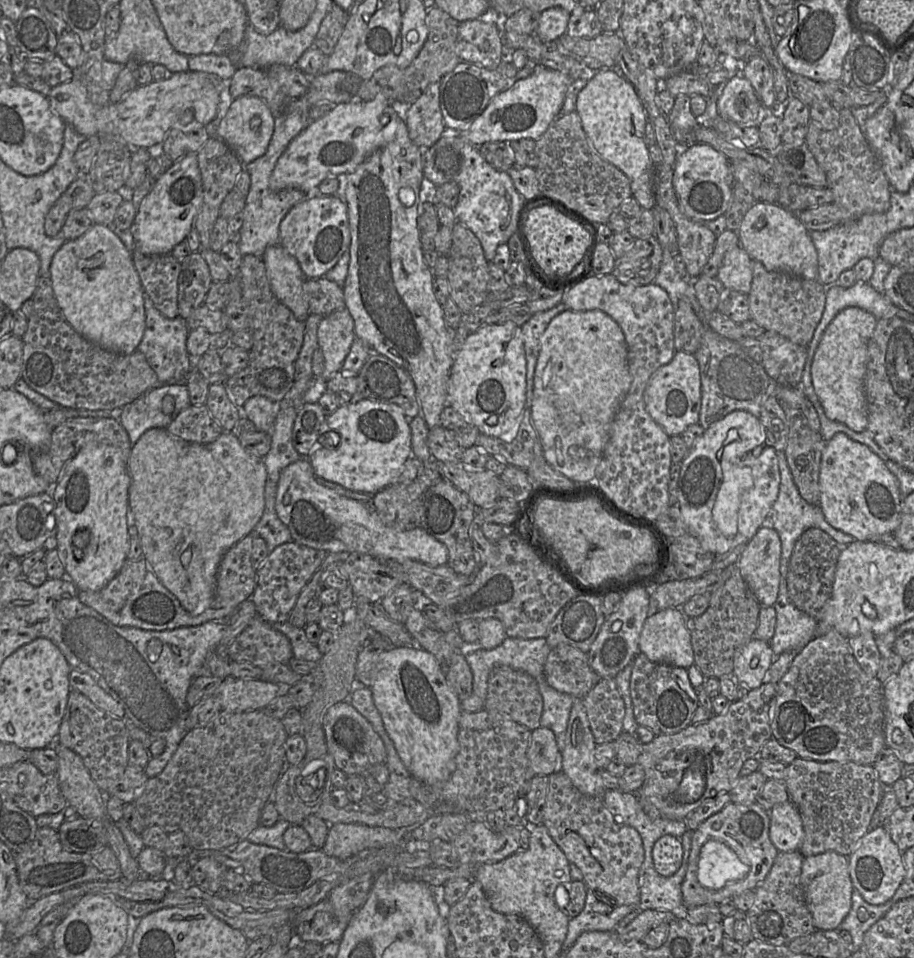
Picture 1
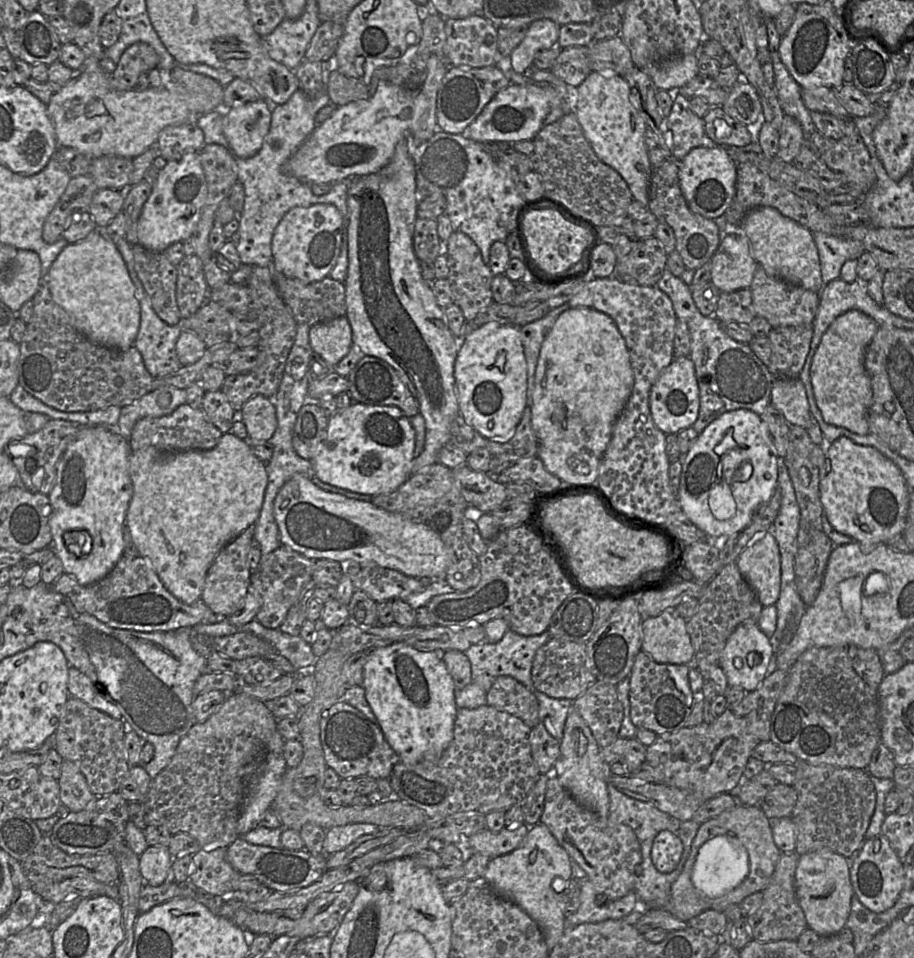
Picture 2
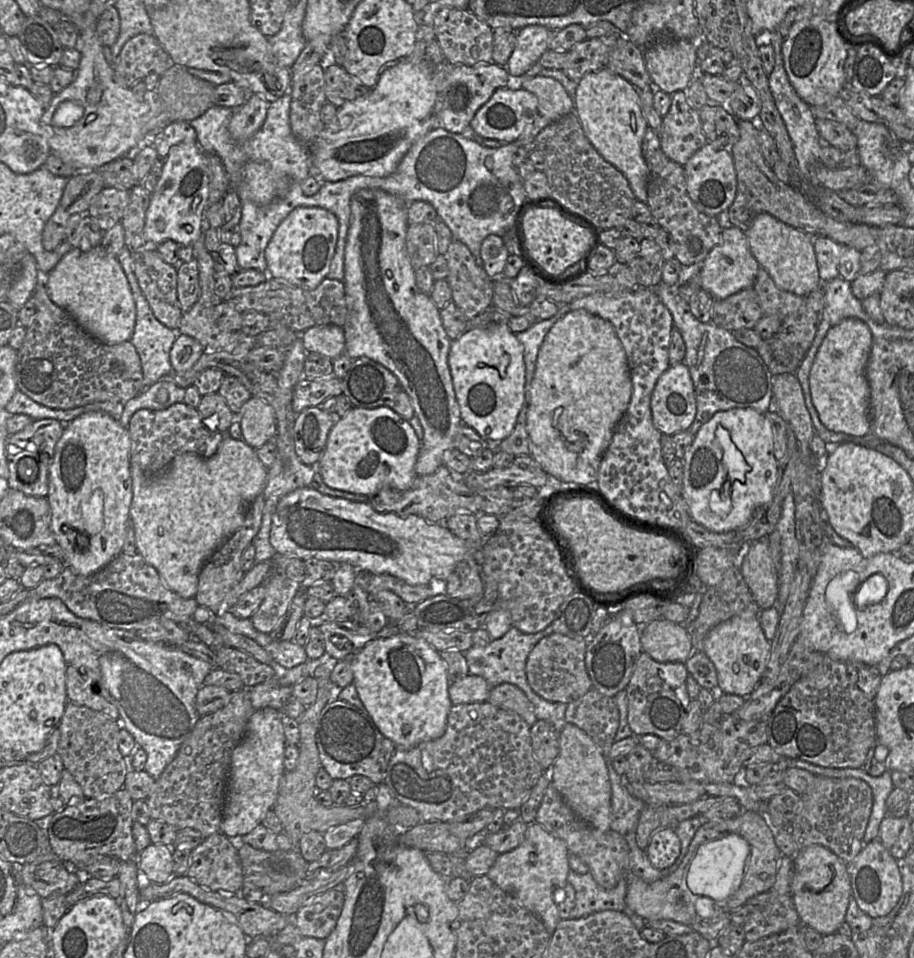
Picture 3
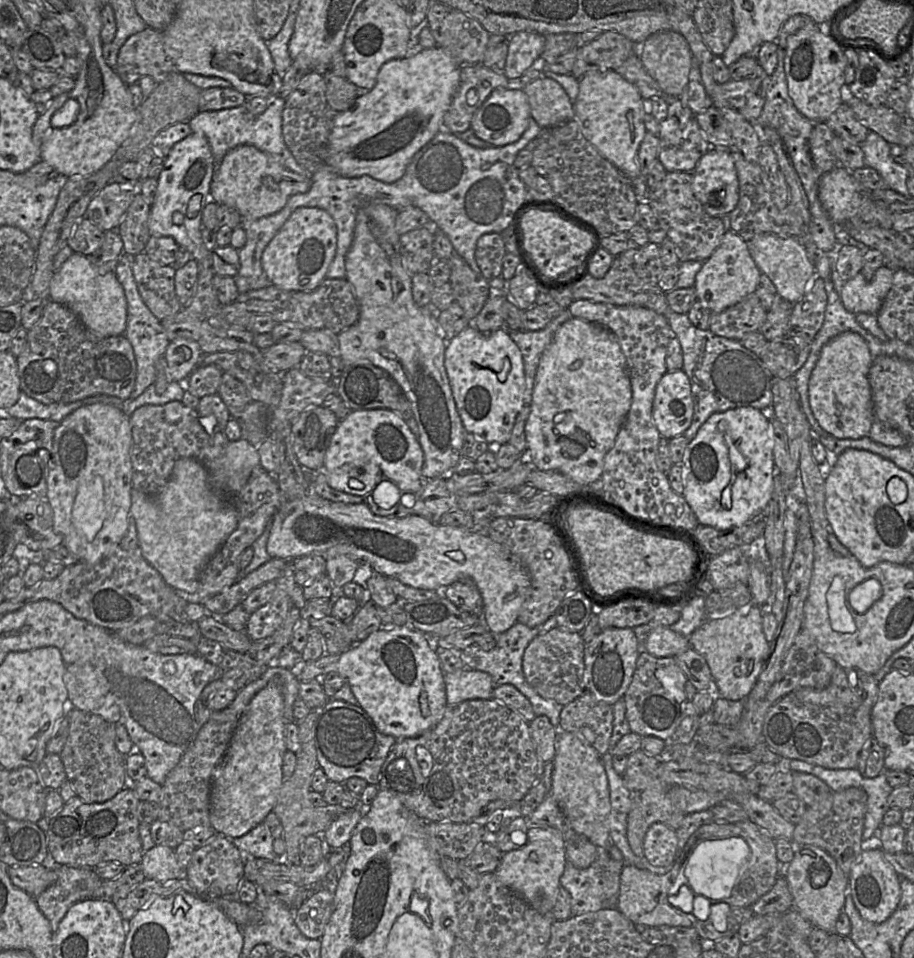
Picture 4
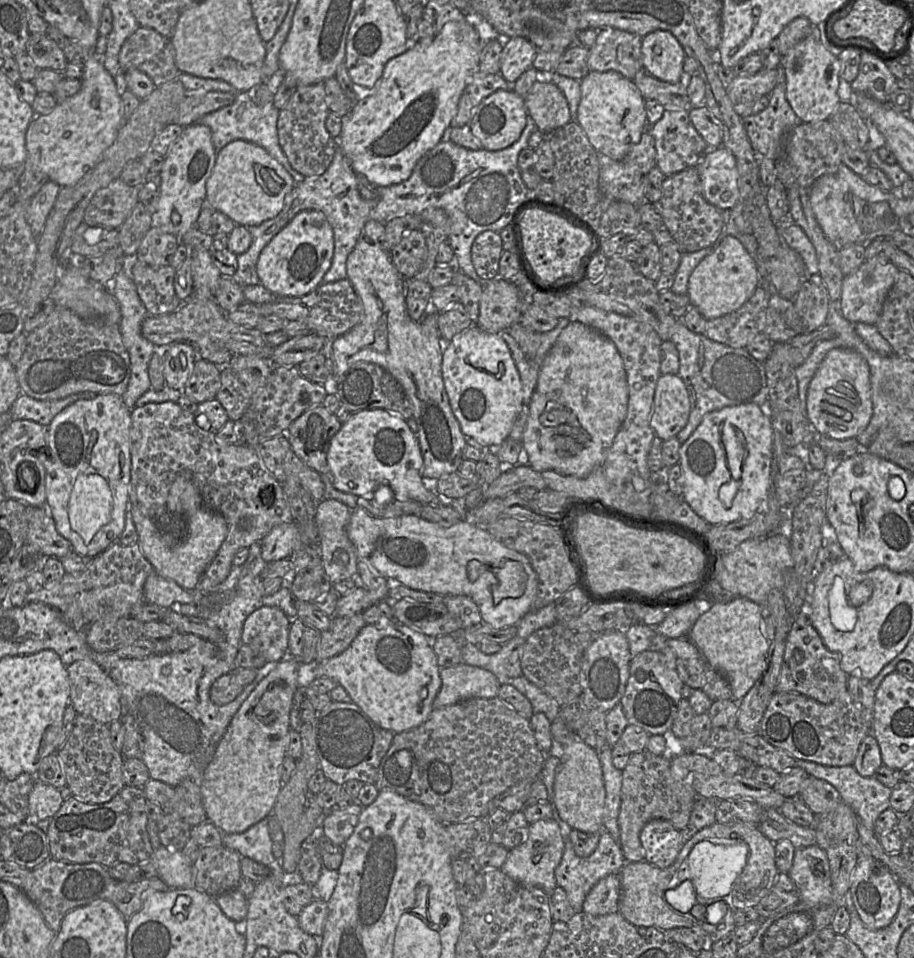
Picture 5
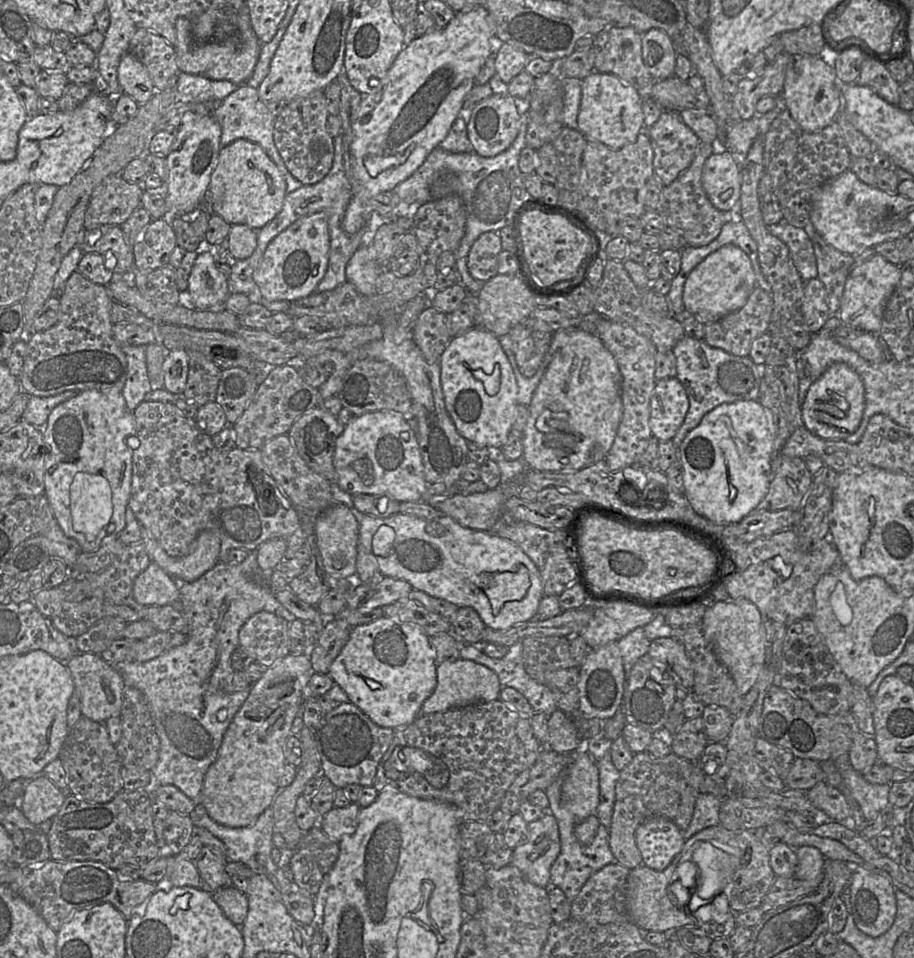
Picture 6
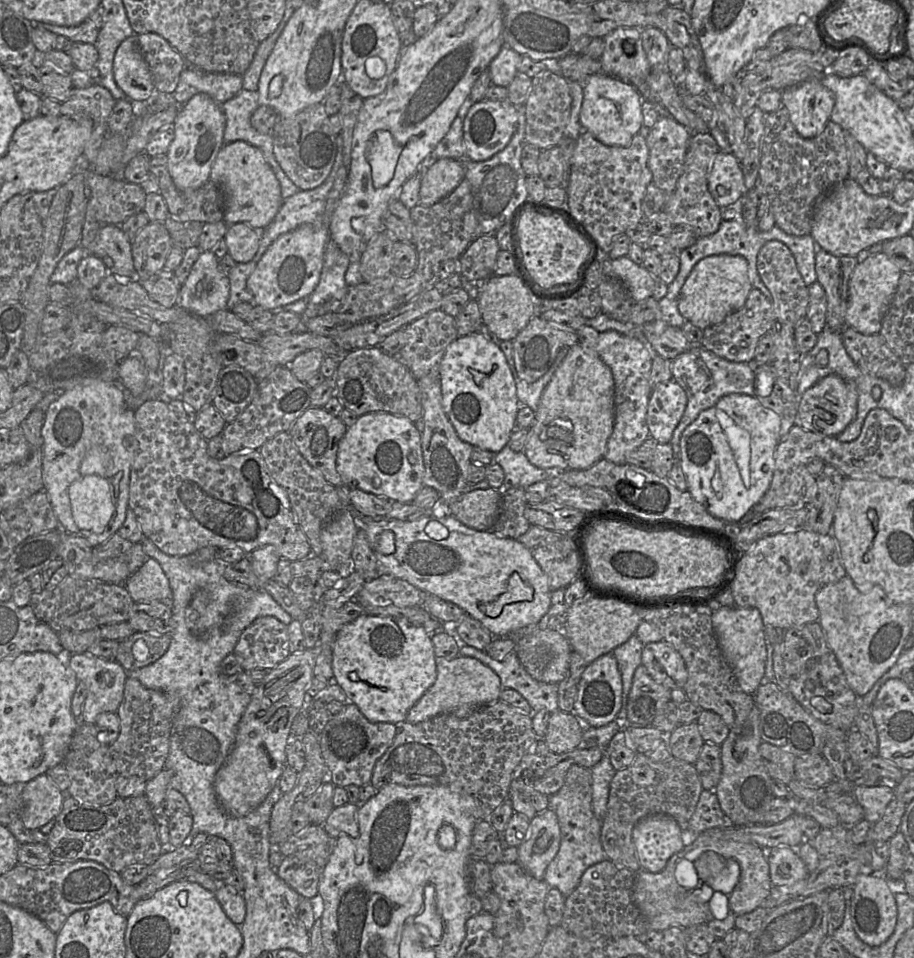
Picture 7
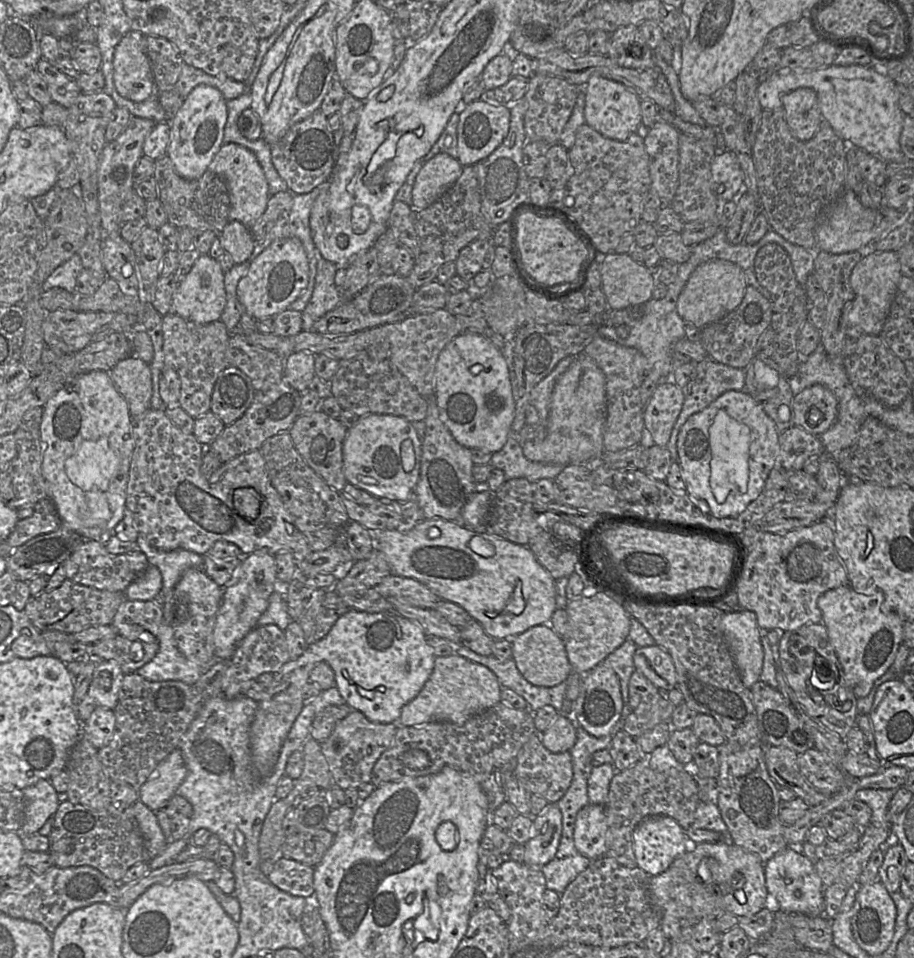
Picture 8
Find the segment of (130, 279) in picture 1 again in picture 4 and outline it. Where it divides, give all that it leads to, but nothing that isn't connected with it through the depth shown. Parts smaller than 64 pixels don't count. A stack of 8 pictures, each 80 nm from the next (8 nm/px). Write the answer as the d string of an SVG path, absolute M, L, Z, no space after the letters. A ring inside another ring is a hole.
M73 253L55 271L49 286L49 298L73 311L82 323L96 335L124 335L127 326L127 300L115 272L100 274L88 256Z

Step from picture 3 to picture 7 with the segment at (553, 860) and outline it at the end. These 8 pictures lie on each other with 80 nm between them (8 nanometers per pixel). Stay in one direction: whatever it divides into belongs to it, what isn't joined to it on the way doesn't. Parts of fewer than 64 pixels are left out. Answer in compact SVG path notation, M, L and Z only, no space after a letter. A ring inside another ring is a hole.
M548 808L530 820L529 837L518 847L518 863L526 872L543 880L549 863L560 847L560 826L556 813Z

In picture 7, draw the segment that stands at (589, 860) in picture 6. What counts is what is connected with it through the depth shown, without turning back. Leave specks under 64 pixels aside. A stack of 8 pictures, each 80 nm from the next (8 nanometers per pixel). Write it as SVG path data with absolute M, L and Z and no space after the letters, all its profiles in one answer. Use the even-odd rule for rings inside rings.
M572 765L561 789L549 797L549 808L558 818L560 847L546 868L544 880L567 898L579 885L583 873L590 866L609 859L601 843L602 820L596 818L592 812L591 770Z

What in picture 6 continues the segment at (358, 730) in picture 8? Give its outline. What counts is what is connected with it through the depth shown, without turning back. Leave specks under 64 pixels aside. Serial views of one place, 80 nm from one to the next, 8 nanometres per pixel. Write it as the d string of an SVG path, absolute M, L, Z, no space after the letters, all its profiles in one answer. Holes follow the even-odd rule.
M340 703L338 707L326 713L320 728L316 730L317 747L322 764L321 774L336 788L344 788L349 784L372 786L378 764L388 750L394 732L392 728L374 724L353 703Z

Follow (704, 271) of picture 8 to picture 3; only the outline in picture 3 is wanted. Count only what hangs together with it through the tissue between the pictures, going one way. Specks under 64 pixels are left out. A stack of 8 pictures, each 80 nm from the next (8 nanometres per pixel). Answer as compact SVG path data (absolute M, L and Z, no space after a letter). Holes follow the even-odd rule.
M737 227L722 229L719 243L701 263L701 288L716 300L725 299L744 289L753 288L760 266L750 252L745 232Z

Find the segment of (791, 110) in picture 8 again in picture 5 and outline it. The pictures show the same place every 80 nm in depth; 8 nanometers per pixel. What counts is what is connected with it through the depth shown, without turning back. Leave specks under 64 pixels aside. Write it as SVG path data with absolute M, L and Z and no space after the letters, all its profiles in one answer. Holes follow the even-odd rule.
M808 37L782 58L782 66L786 77L786 98L800 121L814 123L828 120L840 102L841 64L838 57L817 39Z

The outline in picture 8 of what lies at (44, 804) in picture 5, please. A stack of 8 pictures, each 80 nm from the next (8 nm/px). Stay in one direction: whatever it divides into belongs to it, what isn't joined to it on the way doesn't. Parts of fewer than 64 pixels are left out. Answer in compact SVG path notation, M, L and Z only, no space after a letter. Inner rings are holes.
M40 779L22 791L26 808L21 830L25 833L35 833L57 811L60 803L57 791L48 779Z

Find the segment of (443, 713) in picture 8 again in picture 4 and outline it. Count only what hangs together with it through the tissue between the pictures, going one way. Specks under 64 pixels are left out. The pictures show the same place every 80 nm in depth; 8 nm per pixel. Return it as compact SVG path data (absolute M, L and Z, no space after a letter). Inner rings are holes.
M463 668L444 673L444 682L448 705L473 699L493 699L495 685L486 672Z

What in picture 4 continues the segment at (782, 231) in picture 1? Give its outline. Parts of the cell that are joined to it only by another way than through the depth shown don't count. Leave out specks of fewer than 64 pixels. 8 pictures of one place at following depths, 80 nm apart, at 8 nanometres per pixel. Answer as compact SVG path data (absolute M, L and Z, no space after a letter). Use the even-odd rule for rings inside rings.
M762 233L747 242L748 250L761 274L767 275L776 287L778 294L791 304L798 302L812 282L815 271L809 261L805 246L796 237L781 236L775 233Z

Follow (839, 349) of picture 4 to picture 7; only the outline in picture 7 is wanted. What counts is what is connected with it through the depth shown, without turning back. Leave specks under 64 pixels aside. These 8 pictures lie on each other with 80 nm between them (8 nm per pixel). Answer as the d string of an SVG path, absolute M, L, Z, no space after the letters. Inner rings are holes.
M830 374L809 388L797 404L796 425L820 436L836 437L857 415L858 393L854 385L837 374Z

